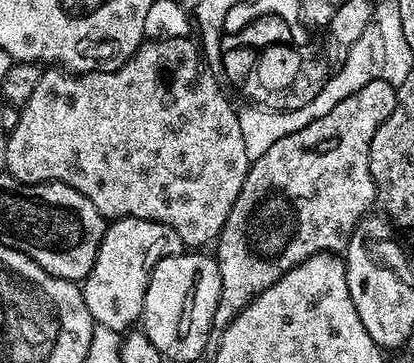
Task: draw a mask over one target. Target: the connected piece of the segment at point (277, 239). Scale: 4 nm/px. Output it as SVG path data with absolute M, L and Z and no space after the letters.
M383 81L368 83L348 95L348 99L336 103L328 115L320 115L320 119L308 123L308 127L300 127L300 131L292 131L292 135L284 135L284 139L272 143L260 159L250 163L244 187L240 187L240 195L236 195L236 203L232 203L232 211L228 211L228 219L216 242L220 299L216 303L215 330L228 328L232 319L236 319L260 291L272 287L276 279L304 263L304 259L317 253L341 254L345 250L358 222L373 210L370 208L375 208L378 192L370 170L370 144L378 128L392 115L397 102L395 86Z

